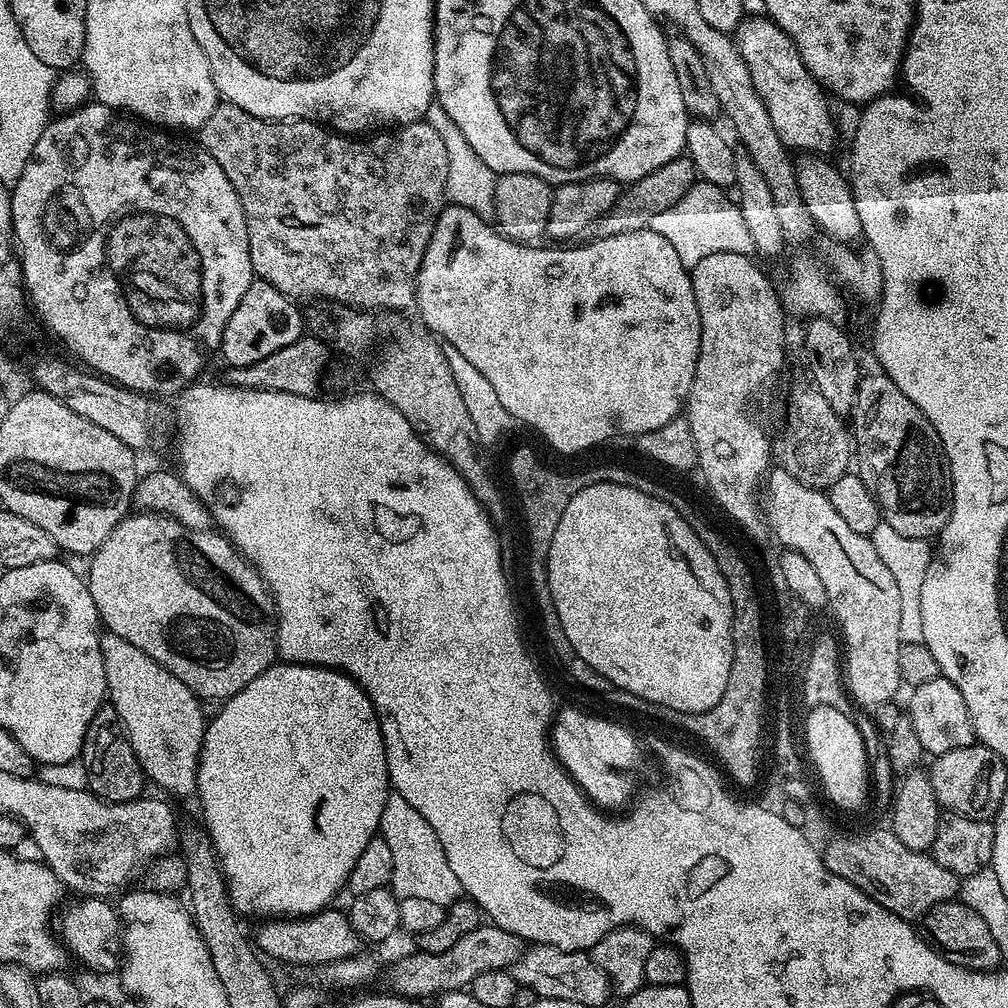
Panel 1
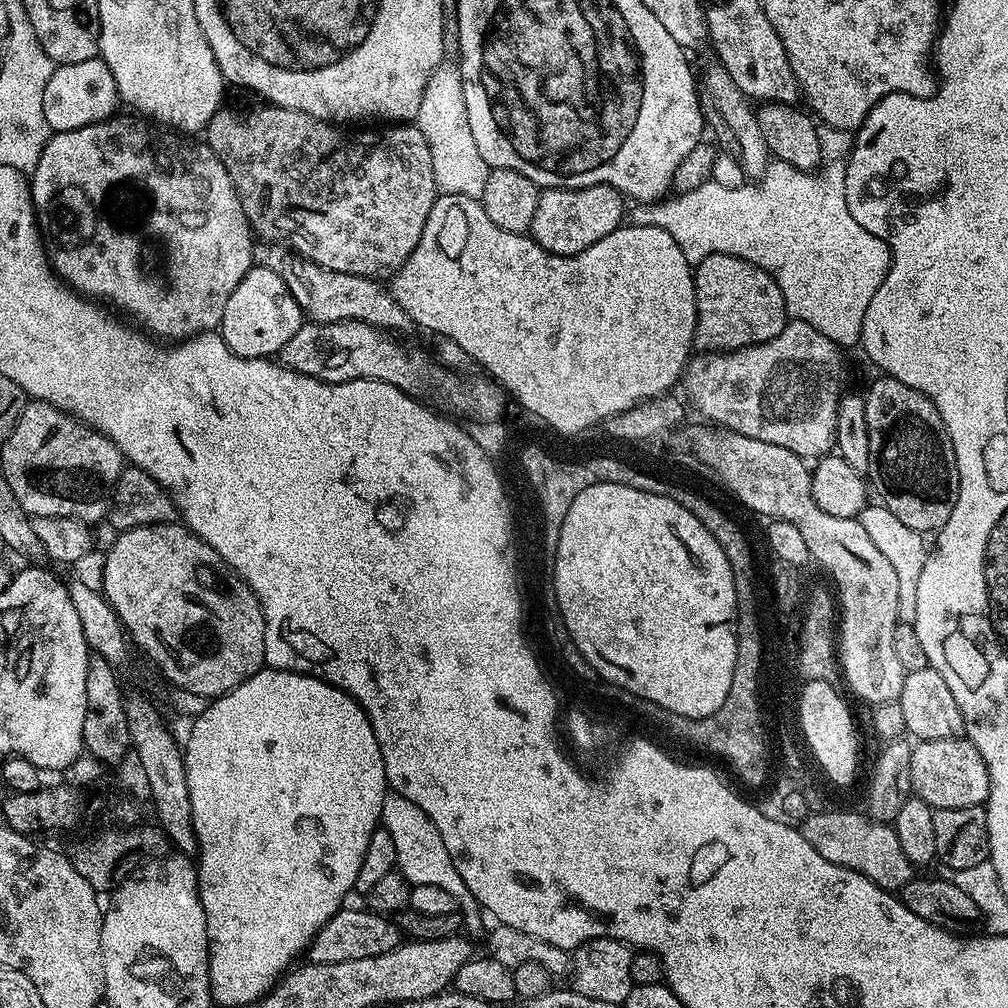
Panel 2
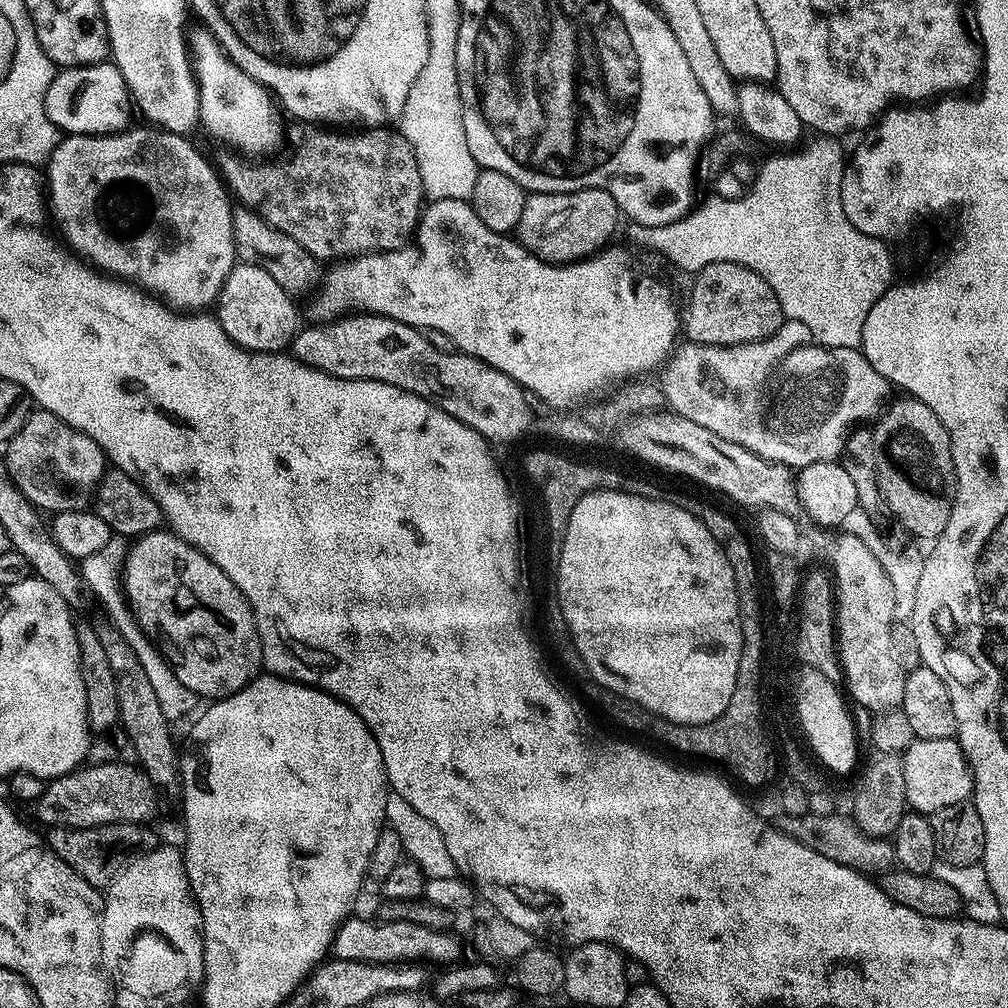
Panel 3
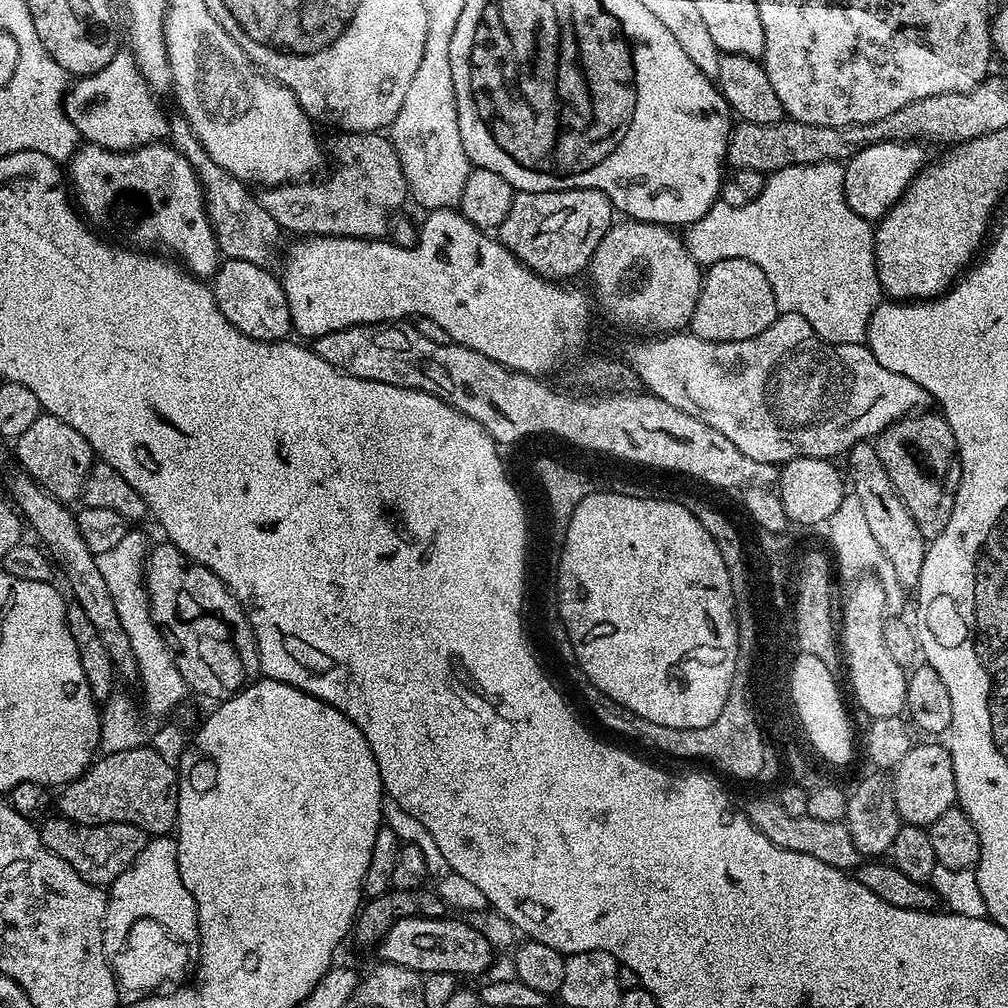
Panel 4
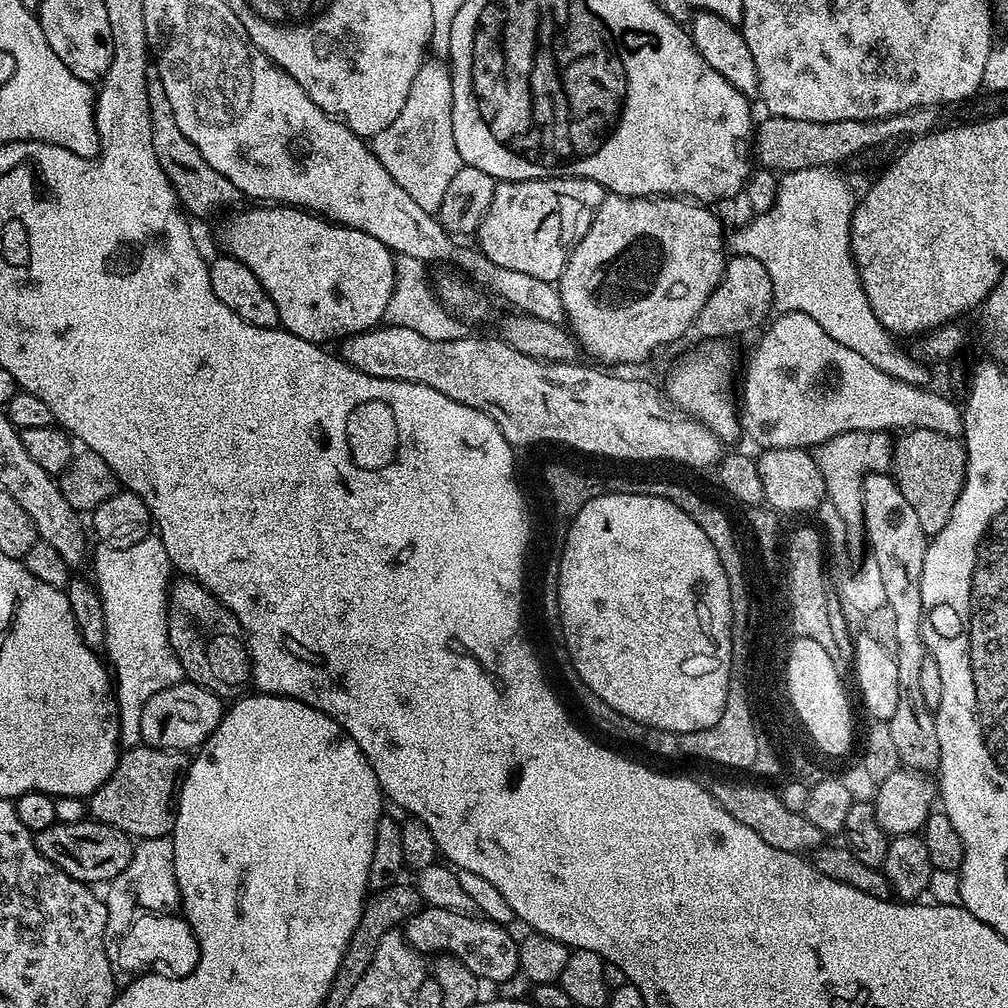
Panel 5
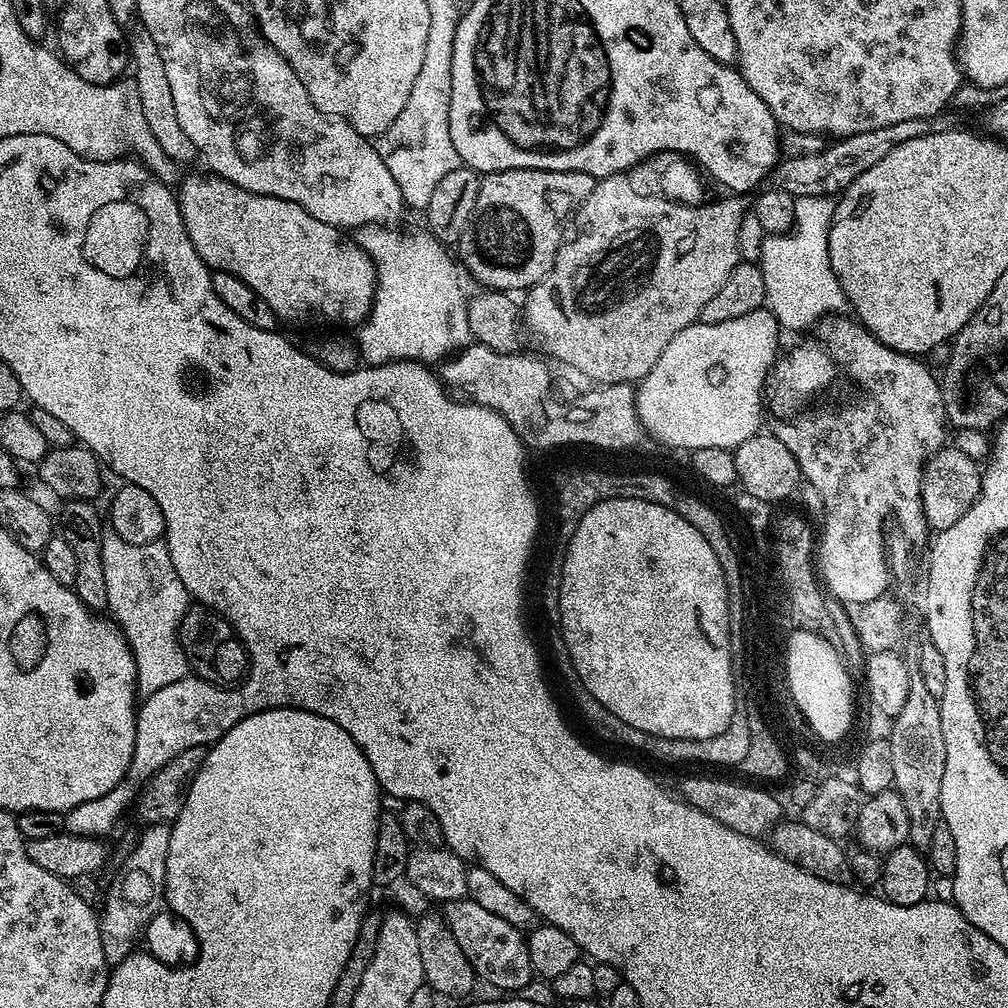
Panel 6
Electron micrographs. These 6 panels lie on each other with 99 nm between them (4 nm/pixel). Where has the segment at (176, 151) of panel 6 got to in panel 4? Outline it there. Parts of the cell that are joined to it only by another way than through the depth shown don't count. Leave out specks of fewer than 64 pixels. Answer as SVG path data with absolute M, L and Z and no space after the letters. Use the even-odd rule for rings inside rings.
M189 142L188 145L183 145L182 151L200 178L206 195L209 219L216 234L221 257L254 262L254 266L271 269L272 263L276 260L272 251L275 250L280 236L282 237L282 229L278 226L278 222L274 222L274 218L266 214L266 210L261 206L249 185L226 170L222 170L222 166L218 166L213 160L209 160L199 144Z

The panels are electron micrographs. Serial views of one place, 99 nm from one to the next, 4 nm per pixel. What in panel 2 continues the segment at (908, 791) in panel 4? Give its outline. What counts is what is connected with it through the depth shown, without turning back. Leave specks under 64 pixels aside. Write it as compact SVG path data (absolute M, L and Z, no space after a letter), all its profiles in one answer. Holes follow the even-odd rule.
M967 738L922 740L913 747L910 760L910 788L933 810L937 808L974 808L987 805L990 778L988 767Z

